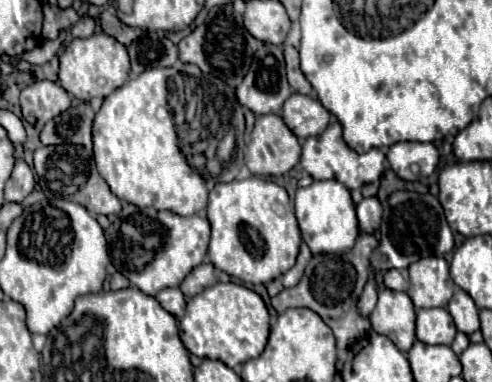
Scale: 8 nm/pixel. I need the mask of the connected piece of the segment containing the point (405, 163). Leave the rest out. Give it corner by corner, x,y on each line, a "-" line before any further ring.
398,142
390,146
388,150
388,160
392,170
404,178
404,172
412,166
420,166
422,176
430,176
436,170
438,164
438,150
434,144
424,144
424,142

